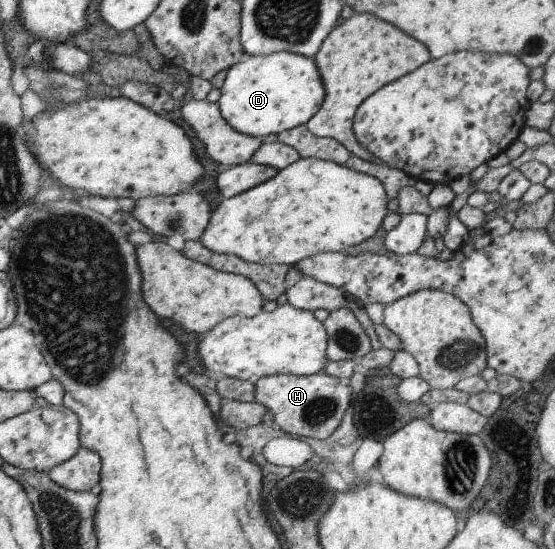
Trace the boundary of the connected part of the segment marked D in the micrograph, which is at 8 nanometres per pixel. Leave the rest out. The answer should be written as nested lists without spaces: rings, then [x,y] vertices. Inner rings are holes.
[[[275,52],[262,56],[249,56],[243,62],[237,62],[229,67],[224,82],[220,88],[217,101],[222,118],[239,133],[259,139],[274,138],[277,134],[306,124],[325,97],[324,85],[313,59],[303,57],[293,52]]]

